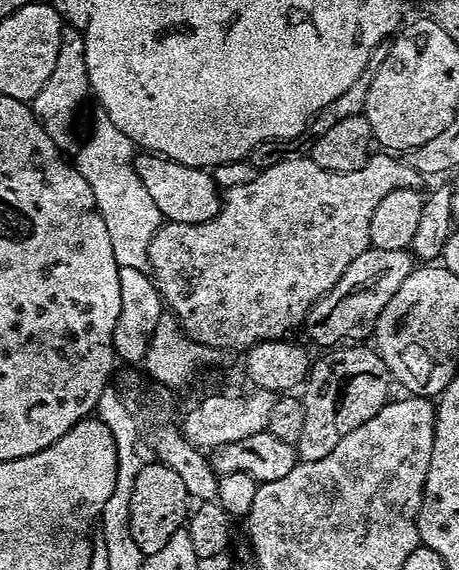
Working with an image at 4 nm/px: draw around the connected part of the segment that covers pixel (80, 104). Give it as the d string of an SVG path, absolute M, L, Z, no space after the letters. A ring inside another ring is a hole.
M76 28L65 29L64 37L60 39L58 61L54 64L54 72L50 72L46 84L42 84L42 92L38 92L38 96L34 96L34 100L30 104L36 118L43 123L51 139L54 140L61 152L77 149L78 139L85 129L84 97L89 97L89 94L90 87L81 31ZM80 129L82 129L81 134ZM76 137L78 137L77 142Z

